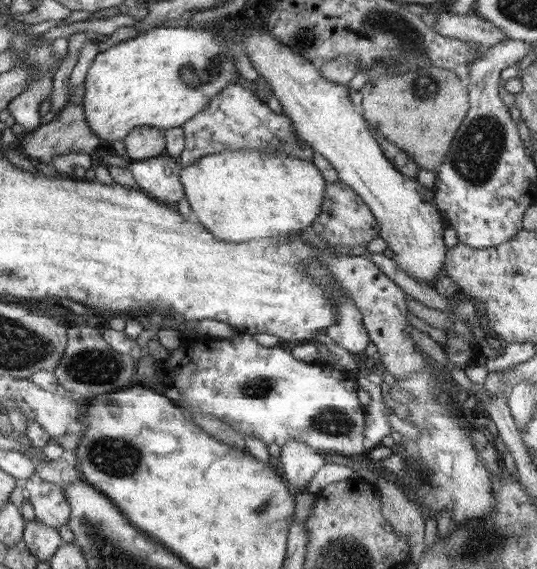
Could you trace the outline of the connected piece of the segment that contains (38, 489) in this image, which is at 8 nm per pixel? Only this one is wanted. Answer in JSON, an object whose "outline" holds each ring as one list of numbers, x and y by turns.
{"outline":[[35,472,24,480,23,490,33,505,36,520,57,529,68,524,71,508,63,487,43,480]]}

